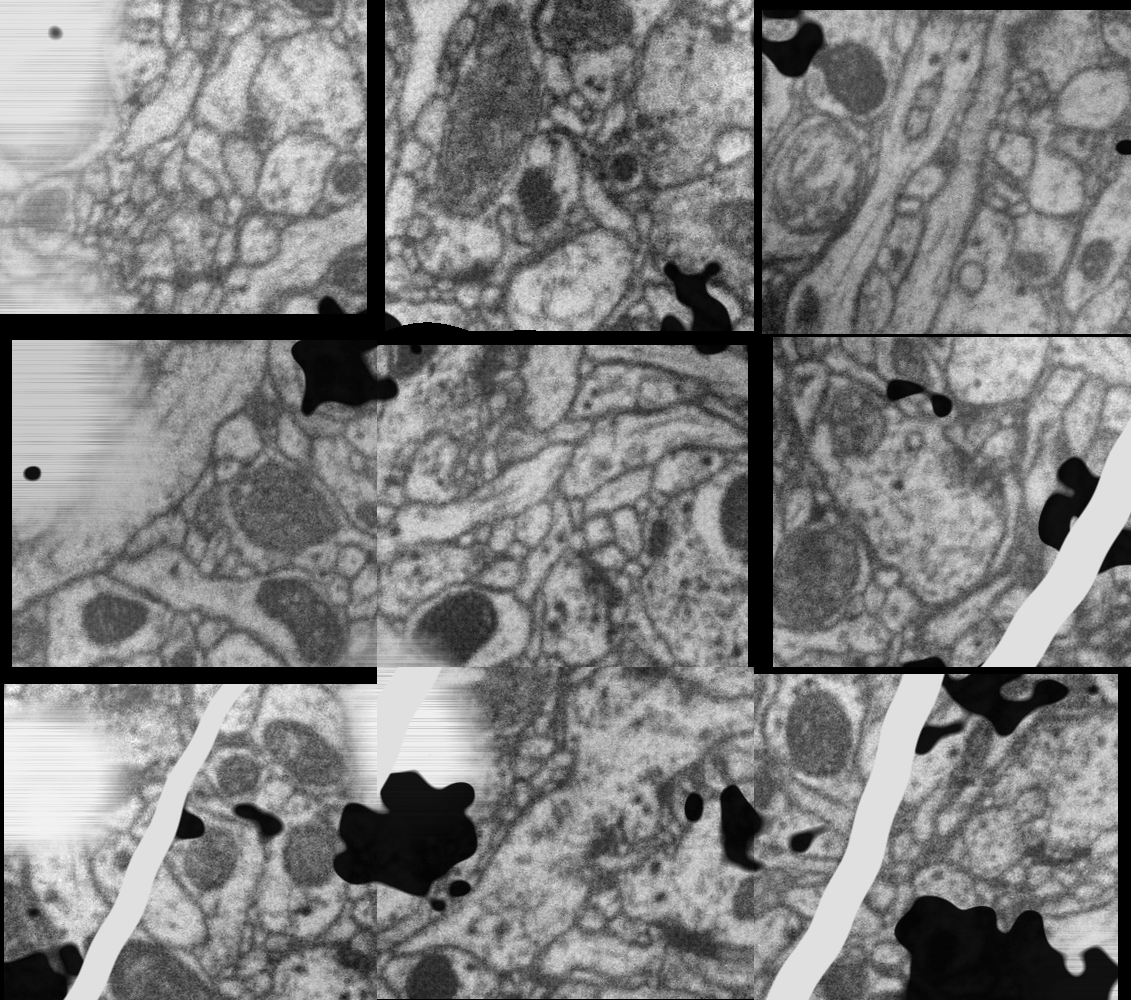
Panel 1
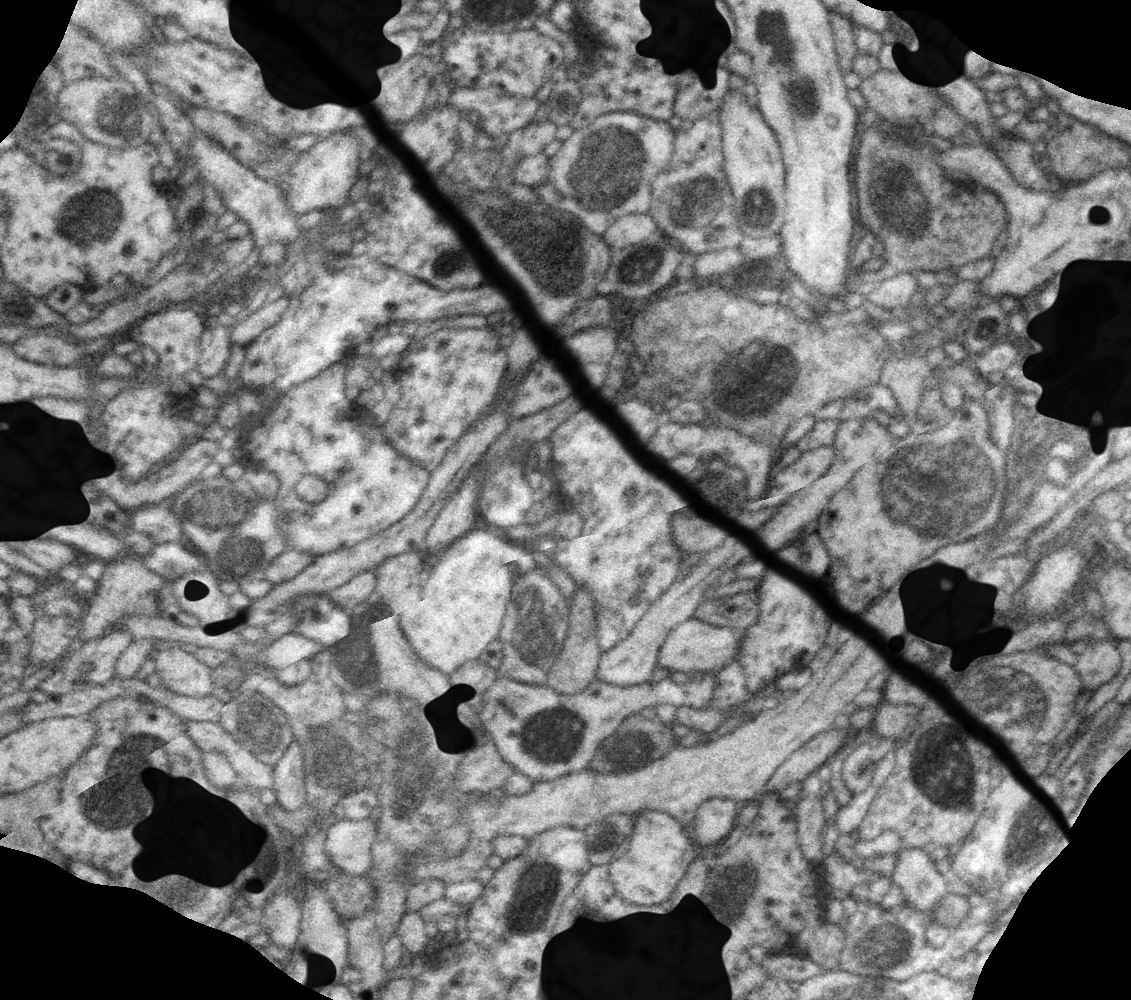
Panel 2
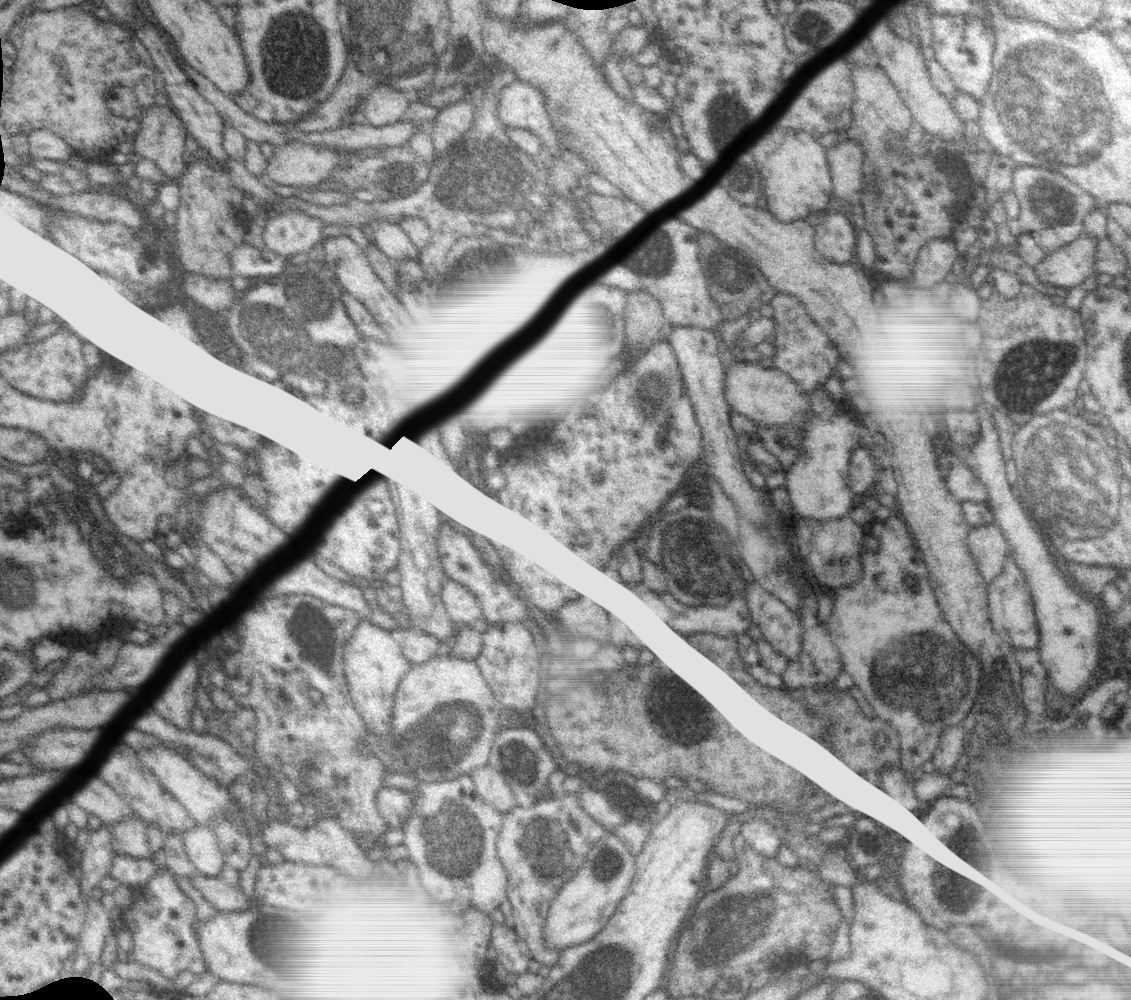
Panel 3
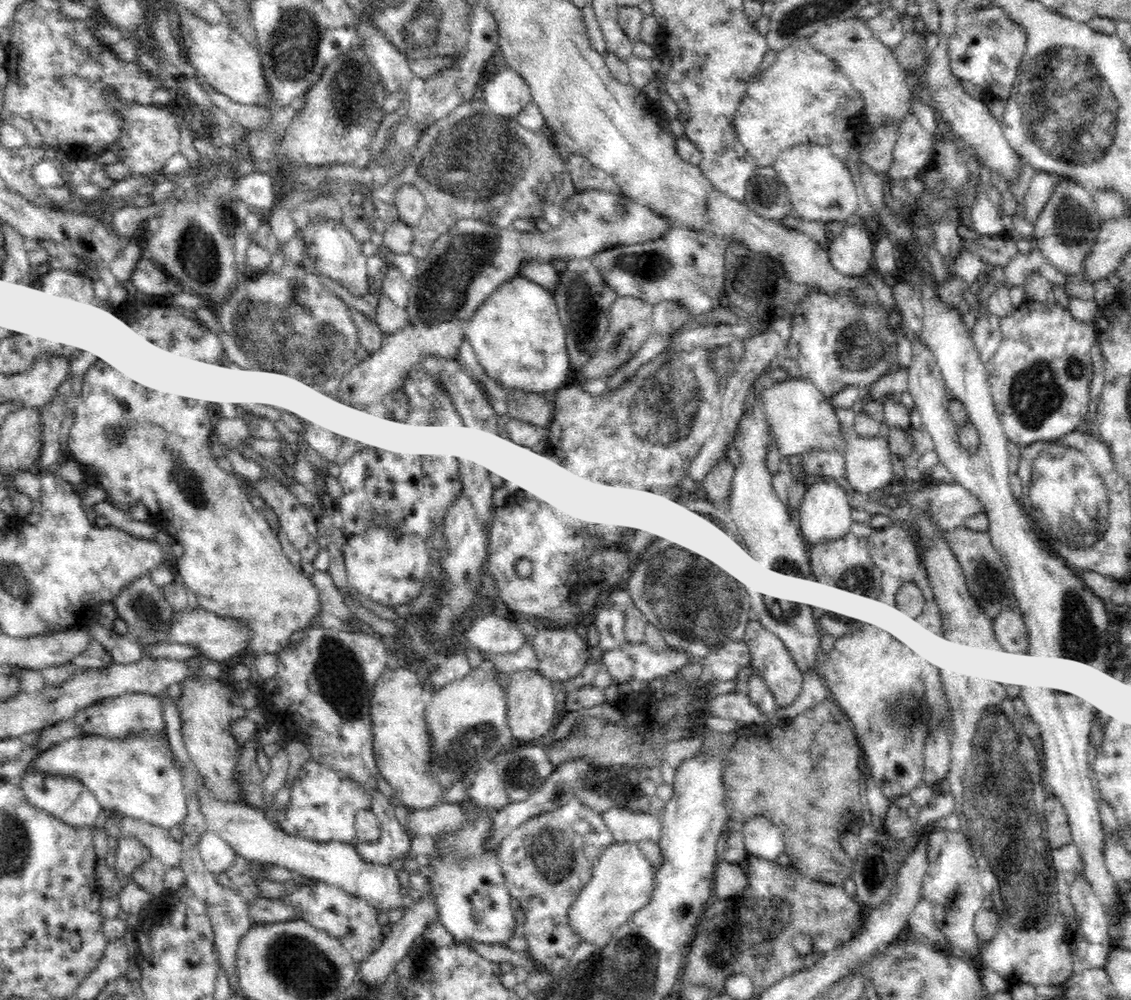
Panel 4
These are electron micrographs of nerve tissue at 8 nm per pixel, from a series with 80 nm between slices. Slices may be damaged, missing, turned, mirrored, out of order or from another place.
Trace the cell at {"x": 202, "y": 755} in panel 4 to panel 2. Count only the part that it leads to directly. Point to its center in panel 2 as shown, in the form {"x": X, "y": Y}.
{"x": 323, "y": 177}

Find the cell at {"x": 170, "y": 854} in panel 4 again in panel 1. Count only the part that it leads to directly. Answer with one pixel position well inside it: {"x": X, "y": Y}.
{"x": 624, "y": 490}

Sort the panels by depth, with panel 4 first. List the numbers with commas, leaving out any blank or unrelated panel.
4, 1, 3, 2

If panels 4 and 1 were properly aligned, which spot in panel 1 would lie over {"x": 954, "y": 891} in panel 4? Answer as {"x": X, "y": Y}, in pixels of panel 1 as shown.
{"x": 537, "y": 188}

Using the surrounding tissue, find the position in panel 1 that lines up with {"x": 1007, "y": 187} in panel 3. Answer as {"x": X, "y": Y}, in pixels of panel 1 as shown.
{"x": 94, "y": 188}

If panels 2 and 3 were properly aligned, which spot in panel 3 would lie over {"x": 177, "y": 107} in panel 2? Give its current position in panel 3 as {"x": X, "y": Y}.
{"x": 41, "y": 706}

